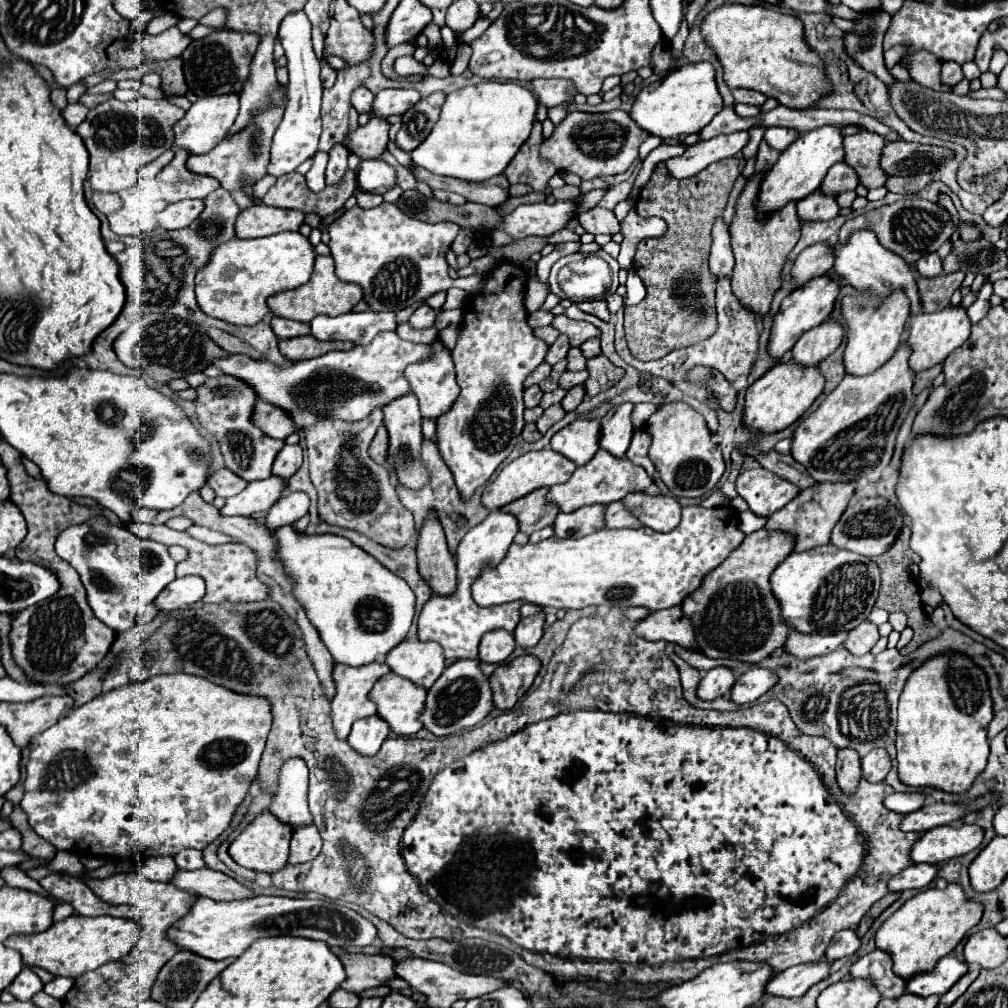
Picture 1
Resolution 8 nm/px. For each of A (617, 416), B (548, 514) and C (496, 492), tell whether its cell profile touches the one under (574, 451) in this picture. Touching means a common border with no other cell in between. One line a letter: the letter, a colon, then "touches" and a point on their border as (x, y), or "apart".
A: touches (600, 434)
B: apart
C: touches (564, 456)

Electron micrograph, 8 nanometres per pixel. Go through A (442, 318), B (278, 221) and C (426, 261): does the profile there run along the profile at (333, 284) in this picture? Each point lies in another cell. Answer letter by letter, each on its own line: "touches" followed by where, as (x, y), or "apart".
A: apart
B: apart
C: touches (346, 281)

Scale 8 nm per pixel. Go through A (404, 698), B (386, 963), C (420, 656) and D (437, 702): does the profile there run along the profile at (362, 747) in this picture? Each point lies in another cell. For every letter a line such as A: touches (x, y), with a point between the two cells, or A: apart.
A: touches (384, 721)
B: apart
C: apart
D: apart

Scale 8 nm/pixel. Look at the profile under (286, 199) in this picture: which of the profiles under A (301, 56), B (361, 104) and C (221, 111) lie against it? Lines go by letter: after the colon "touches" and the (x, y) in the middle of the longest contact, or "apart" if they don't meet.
A: touches (286, 173)
B: apart
C: apart

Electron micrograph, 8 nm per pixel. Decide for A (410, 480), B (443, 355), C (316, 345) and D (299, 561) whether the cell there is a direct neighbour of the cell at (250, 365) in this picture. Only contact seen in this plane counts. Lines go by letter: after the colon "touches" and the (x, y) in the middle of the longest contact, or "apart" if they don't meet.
A: touches (395, 398)
B: touches (414, 362)
C: touches (325, 353)
D: apart

